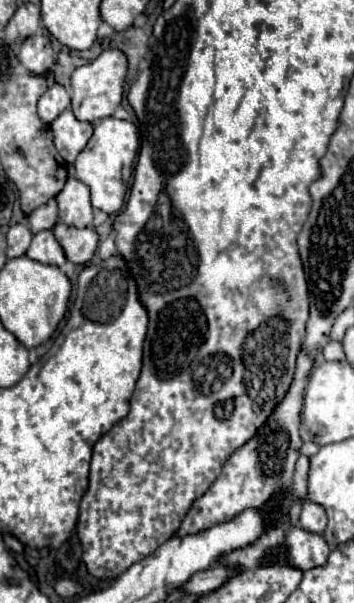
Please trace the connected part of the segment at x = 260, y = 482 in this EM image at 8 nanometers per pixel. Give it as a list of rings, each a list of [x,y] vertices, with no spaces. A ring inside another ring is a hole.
[[[301,352],[297,358],[295,380],[285,400],[275,408],[271,420],[265,422],[265,426],[225,462],[221,476],[201,498],[195,500],[193,508],[187,512],[177,536],[195,534],[203,528],[209,528],[211,524],[231,520],[231,516],[239,514],[245,508],[265,508],[273,492],[291,488],[295,462],[301,450],[301,404],[303,404],[307,374],[311,372],[311,368],[313,362],[305,352]]]

